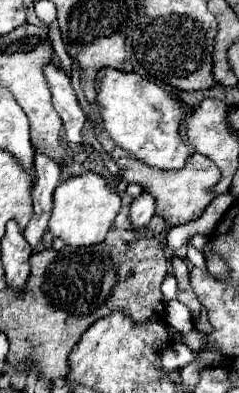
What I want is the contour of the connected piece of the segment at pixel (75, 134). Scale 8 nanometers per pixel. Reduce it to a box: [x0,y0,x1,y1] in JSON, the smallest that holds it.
[43,63,85,143]

